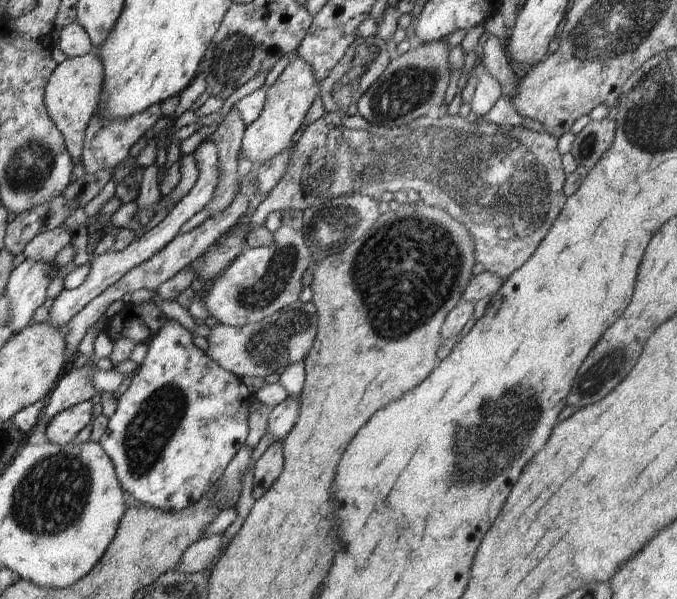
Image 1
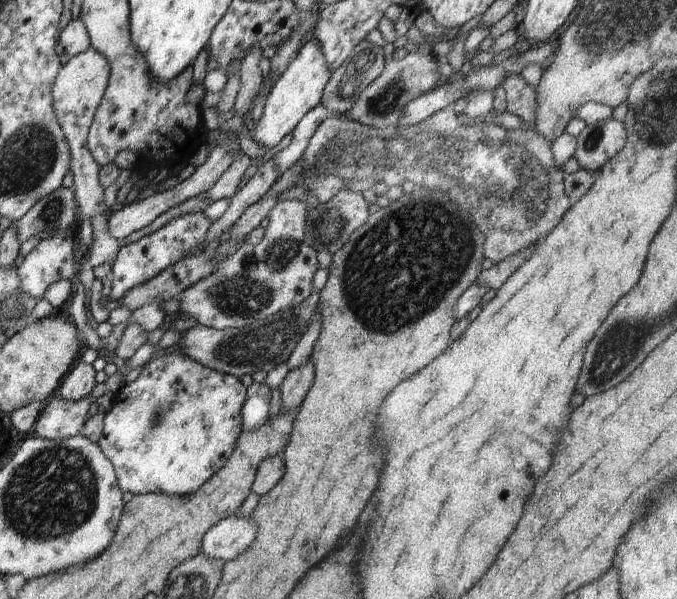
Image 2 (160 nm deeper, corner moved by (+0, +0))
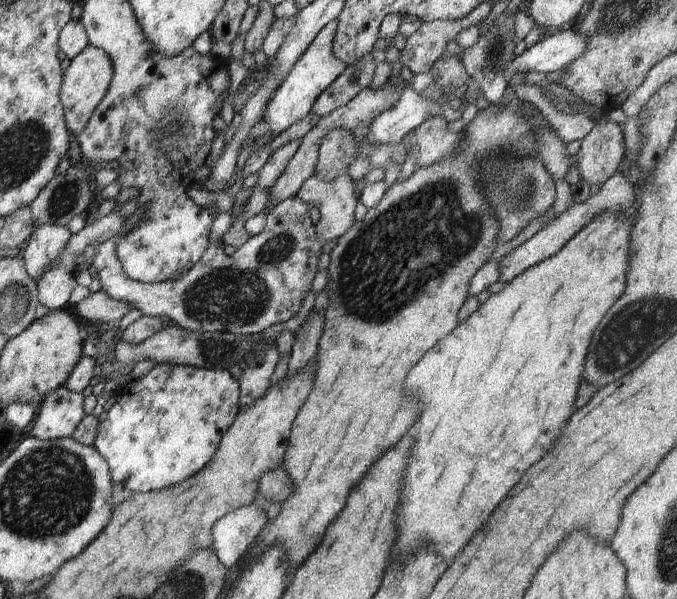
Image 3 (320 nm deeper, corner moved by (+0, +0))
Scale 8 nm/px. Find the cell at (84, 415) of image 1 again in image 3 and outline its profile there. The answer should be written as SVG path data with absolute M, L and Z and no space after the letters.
M65 386L49 392L39 406L31 436L45 441L70 437L83 419L84 398Z

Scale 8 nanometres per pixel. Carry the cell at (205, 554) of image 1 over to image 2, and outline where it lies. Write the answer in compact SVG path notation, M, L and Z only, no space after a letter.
M234 513L214 523L203 536L201 552L211 559L234 560L256 538L256 523Z

